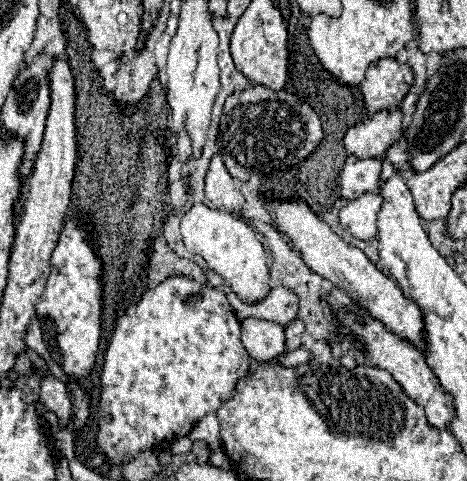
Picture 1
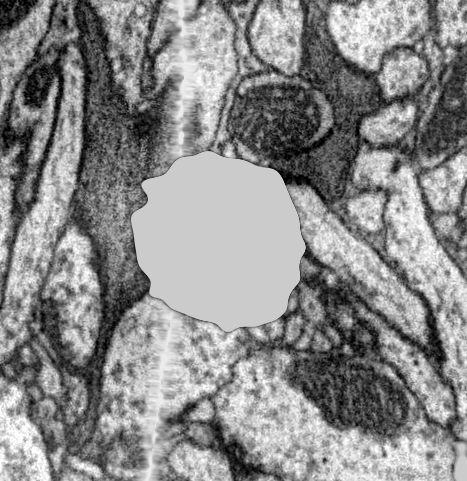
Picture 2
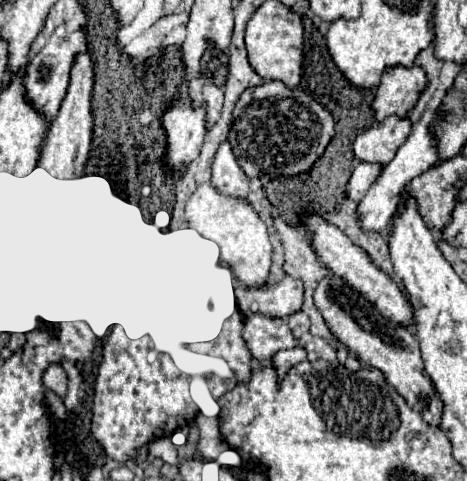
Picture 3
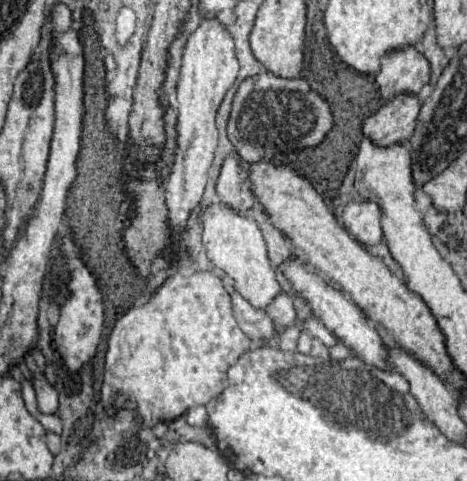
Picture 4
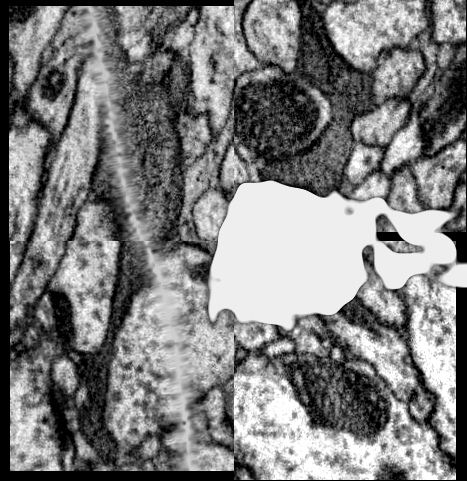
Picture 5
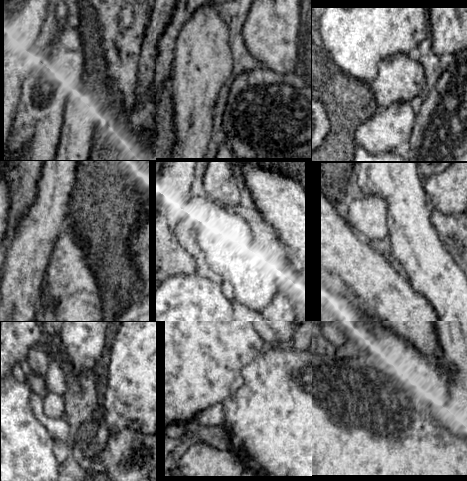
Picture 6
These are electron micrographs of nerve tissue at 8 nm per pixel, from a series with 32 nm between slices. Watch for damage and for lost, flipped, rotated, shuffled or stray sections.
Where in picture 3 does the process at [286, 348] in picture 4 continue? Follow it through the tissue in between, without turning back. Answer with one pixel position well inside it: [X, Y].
[299, 322]

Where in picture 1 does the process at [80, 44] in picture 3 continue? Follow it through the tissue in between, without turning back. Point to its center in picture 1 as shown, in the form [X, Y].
[26, 112]

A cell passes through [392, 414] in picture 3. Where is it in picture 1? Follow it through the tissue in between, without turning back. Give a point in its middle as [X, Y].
[345, 446]

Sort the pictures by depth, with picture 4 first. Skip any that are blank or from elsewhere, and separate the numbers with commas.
4, 6, 2, 1, 5, 3

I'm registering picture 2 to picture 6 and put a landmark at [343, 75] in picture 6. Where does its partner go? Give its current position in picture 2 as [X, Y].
[348, 66]

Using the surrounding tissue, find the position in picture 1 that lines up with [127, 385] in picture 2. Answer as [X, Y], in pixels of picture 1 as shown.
[128, 393]

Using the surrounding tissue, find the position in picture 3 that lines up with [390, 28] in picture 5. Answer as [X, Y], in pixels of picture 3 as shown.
[393, 42]

